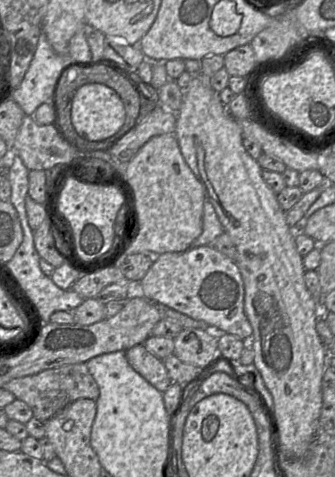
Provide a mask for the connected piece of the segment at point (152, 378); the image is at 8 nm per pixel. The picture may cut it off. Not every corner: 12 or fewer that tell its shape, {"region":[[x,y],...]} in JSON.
{"region":[[143,344],[125,351],[130,366],[161,393],[172,383]]}

